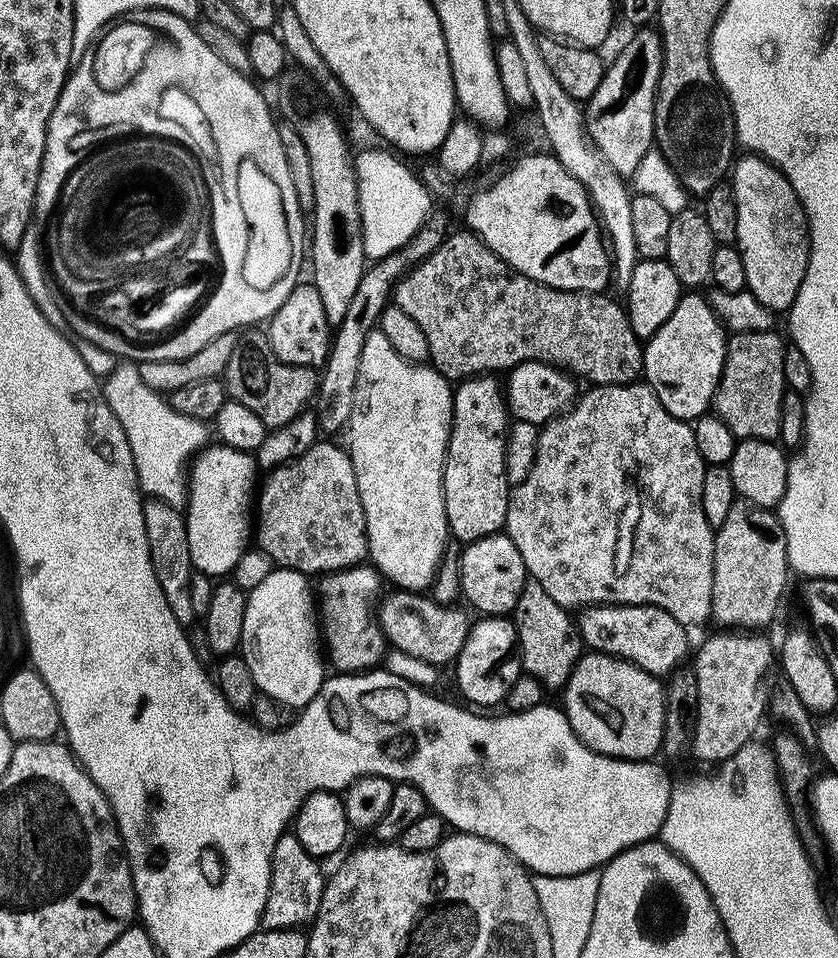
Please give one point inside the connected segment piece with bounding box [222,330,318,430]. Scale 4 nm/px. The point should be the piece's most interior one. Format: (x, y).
(276, 391)

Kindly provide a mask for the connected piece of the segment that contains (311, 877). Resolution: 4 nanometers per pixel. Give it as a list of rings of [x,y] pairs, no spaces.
[[[285,831],[284,835],[278,838],[278,842],[274,842],[270,886],[260,915],[260,928],[263,931],[287,928],[300,930],[311,925],[318,914],[326,883],[326,872],[320,869],[320,864],[321,861],[312,856],[306,850],[306,846],[302,846],[302,842],[298,842],[295,831]]]

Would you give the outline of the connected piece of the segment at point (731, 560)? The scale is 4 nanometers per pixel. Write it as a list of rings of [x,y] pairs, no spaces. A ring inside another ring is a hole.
[[[736,499],[730,506],[730,514],[722,526],[715,529],[714,542],[714,594],[712,595],[713,621],[717,620],[724,630],[764,630],[764,627],[776,616],[780,608],[780,599],[784,596],[784,587],[788,584],[790,569],[786,534],[780,525],[780,517],[773,509],[759,508],[749,500]]]

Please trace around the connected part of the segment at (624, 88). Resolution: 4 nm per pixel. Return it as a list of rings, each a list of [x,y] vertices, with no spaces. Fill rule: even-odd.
[[[640,30],[636,36],[636,41],[632,44],[629,52],[624,52],[617,58],[616,64],[607,65],[602,82],[598,90],[589,100],[586,101],[586,129],[587,136],[592,141],[592,145],[605,156],[606,162],[610,164],[614,171],[623,178],[635,177],[638,170],[638,162],[646,158],[646,154],[654,148],[654,106],[656,105],[656,87],[660,77],[660,64],[663,61],[664,49],[662,40],[655,31]]]

